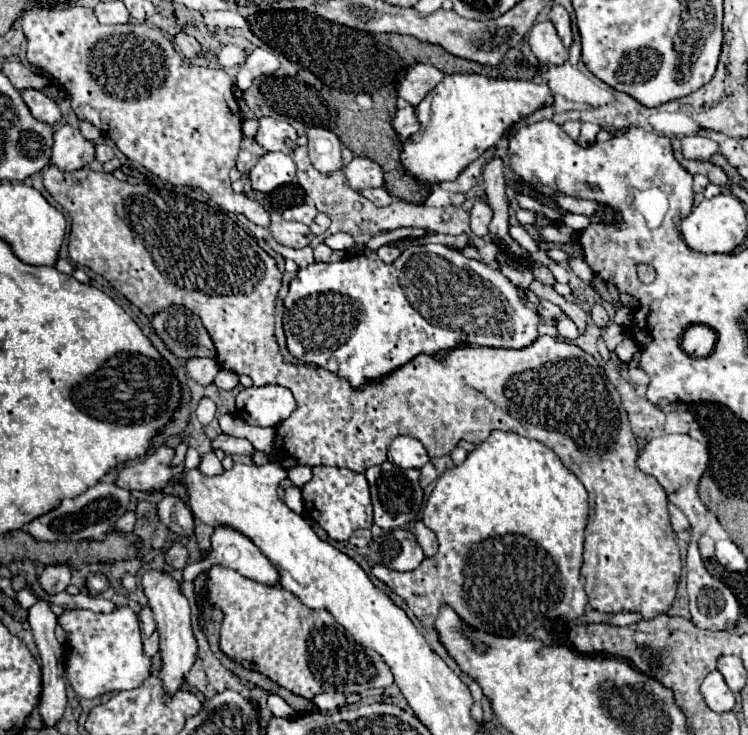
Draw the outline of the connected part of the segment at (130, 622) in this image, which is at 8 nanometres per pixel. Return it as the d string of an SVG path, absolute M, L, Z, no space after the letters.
M118 607L108 615L84 609L68 611L58 617L58 623L68 631L66 645L70 651L66 651L66 677L80 697L94 699L110 691L136 689L150 677L152 659L144 653L138 617L130 607Z

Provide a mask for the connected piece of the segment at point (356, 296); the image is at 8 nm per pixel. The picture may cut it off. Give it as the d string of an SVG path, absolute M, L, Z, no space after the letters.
M446 245L406 247L390 265L382 263L374 251L336 263L312 263L306 269L300 269L292 279L284 307L288 351L306 365L318 365L342 375L352 387L360 387L370 379L378 381L420 353L434 355L438 351L454 349L460 343L466 343L468 333L478 333L478 345L524 349L536 341L540 323L556 325L554 319L546 319L528 309L522 303L518 289L514 289L510 279L498 269L492 269L478 259L464 257L458 249Z

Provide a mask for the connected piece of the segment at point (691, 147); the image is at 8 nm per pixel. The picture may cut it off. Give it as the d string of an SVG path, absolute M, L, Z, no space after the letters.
M692 135L682 139L682 153L686 159L698 159L698 161L708 161L714 153L718 153L718 143L702 137L702 135Z

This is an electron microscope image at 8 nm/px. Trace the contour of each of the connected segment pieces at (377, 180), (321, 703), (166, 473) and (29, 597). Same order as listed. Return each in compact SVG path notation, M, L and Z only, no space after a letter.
M354 157L346 167L346 177L350 179L352 189L368 189L368 187L384 187L384 175L378 163L368 157Z
M338 691L318 694L313 698L312 702L320 711L332 711L347 704L344 694Z
M160 447L156 453L126 465L118 473L116 485L130 489L130 491L154 491L164 489L176 473L184 471L184 465L170 467L170 459L174 457L174 451L170 447Z
M22 589L22 591L18 591L18 593L16 593L16 599L18 599L20 607L24 607L24 609L30 609L30 607L38 601L38 597L36 597L30 589Z

